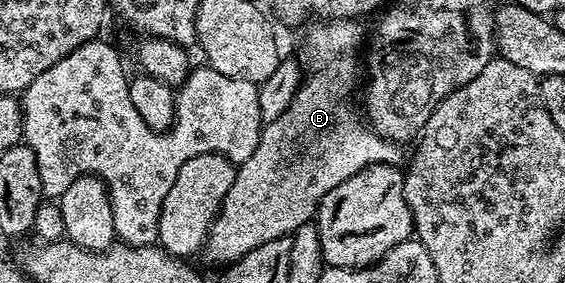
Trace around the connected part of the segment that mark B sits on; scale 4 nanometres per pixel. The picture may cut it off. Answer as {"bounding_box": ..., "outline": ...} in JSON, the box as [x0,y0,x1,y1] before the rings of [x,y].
{"bounding_box":[204,17,403,265],"outline":[[[330,17],[325,21],[311,22],[305,28],[307,31],[302,39],[300,59],[306,76],[286,111],[263,126],[256,153],[252,153],[248,161],[237,164],[232,189],[228,189],[204,244],[204,255],[212,262],[229,265],[244,257],[244,253],[252,253],[256,245],[293,235],[300,225],[311,222],[317,216],[320,201],[324,201],[324,197],[332,193],[340,181],[348,181],[348,177],[364,168],[377,163],[401,164],[403,148],[397,142],[378,135],[364,118],[359,104],[357,107],[349,103],[350,94],[358,87],[358,50],[363,50],[368,35],[367,28],[358,23],[361,22],[354,17]]]}

